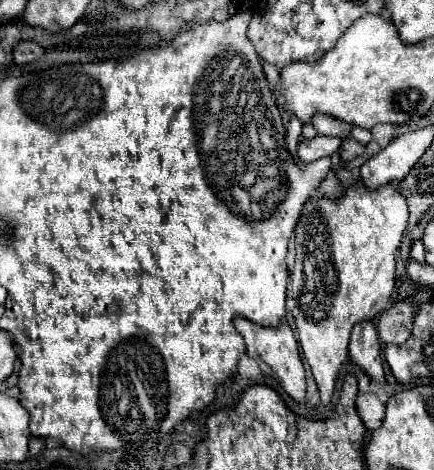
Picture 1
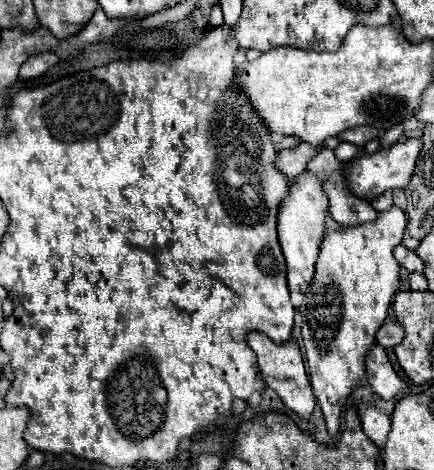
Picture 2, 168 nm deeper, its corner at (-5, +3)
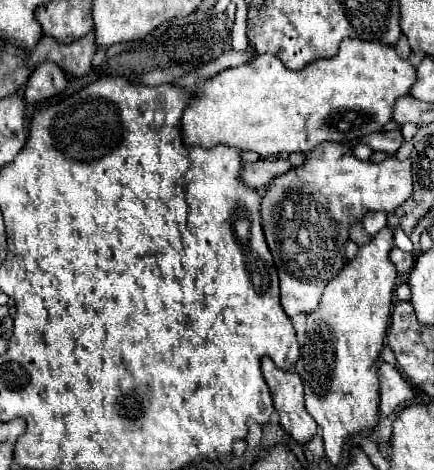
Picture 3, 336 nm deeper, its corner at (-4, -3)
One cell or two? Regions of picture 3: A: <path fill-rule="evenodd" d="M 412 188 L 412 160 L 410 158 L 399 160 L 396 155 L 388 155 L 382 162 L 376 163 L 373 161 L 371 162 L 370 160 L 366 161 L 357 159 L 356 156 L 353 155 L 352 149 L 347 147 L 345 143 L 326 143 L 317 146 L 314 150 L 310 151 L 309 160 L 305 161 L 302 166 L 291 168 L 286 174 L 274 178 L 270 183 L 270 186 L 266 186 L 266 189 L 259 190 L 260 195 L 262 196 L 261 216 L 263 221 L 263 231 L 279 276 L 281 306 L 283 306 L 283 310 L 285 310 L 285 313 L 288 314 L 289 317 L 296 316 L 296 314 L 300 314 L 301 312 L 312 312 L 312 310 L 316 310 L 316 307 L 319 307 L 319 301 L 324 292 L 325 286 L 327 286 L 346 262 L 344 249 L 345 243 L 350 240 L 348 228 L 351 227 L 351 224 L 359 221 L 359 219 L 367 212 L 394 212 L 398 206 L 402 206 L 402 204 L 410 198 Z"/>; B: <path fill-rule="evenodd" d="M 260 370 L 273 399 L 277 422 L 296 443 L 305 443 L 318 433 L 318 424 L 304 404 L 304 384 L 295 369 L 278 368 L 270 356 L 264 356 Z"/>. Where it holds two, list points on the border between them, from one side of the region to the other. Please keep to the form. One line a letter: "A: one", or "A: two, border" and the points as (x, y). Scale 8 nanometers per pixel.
A: one
B: one

